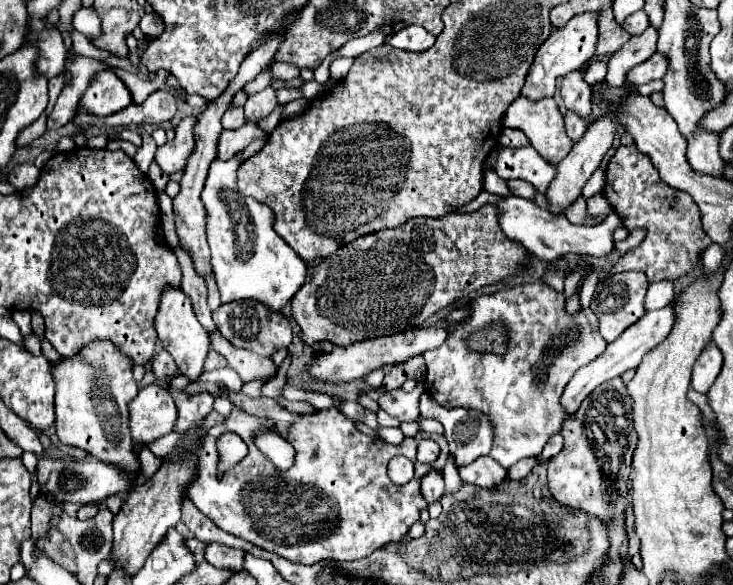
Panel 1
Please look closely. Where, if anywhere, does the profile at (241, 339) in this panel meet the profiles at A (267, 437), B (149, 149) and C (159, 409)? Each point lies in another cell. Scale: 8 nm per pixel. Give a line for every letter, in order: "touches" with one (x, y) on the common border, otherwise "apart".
A: apart
B: apart
C: apart

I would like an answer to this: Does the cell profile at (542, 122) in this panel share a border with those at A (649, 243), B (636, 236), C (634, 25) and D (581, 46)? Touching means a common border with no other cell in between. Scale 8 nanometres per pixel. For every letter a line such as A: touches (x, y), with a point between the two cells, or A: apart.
A: apart
B: apart
C: apart
D: touches (535, 101)

